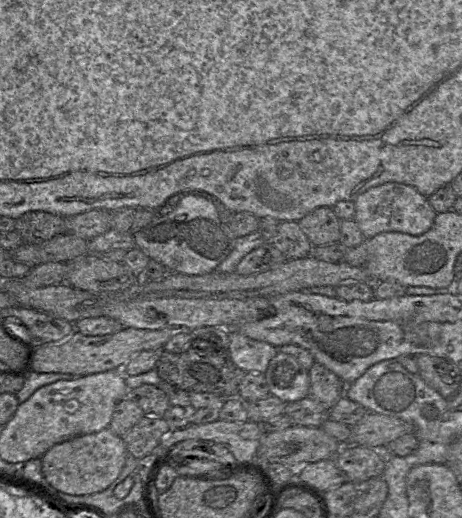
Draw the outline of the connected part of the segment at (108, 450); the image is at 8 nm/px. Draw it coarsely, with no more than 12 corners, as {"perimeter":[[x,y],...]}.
{"perimeter":[[108,427],[41,457],[49,485],[70,495],[105,490],[127,453]]}

